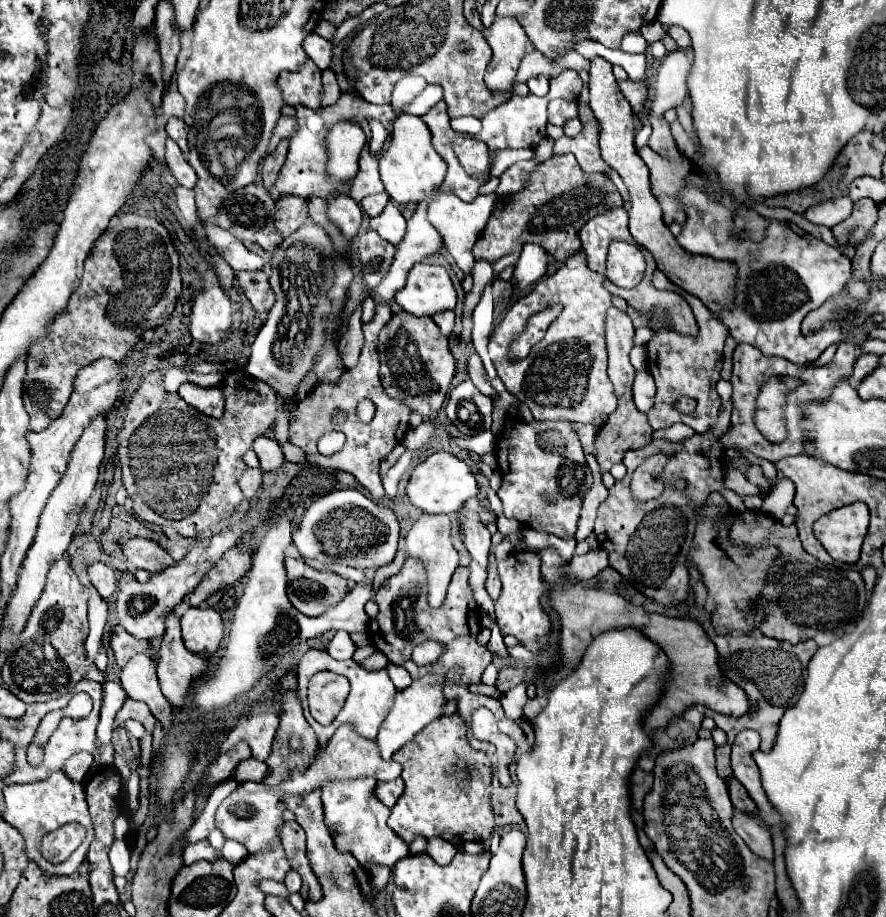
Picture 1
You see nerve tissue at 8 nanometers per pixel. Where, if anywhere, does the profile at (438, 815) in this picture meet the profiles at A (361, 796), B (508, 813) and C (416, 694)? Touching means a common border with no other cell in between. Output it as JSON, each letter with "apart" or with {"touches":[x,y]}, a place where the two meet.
{"A":{"touches":[394,831]},"B":{"touches":[491,804]},"C":{"touches":[415,735]}}

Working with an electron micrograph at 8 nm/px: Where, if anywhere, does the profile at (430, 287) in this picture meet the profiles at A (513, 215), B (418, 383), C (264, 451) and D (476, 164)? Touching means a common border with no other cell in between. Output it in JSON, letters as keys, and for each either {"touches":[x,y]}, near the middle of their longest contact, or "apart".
{"A":"apart","B":{"touches":[415,315]},"C":"apart","D":"apart"}

